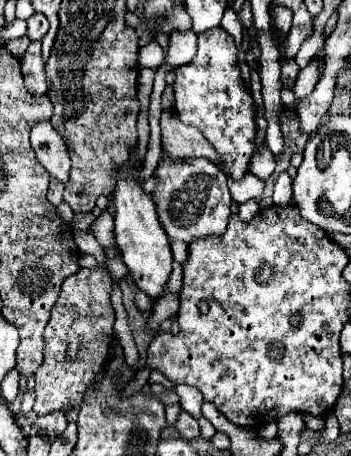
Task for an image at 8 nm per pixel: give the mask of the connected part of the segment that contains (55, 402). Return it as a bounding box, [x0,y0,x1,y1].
[36,269,114,413]

